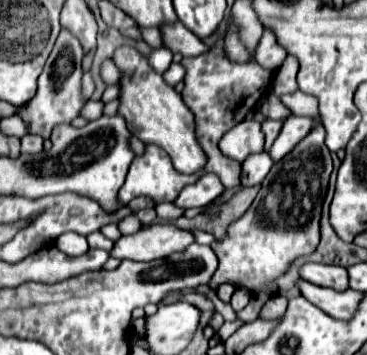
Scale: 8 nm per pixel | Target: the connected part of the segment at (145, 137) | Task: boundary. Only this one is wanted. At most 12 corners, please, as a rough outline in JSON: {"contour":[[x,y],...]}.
{"contour":[[134,47],[114,63],[124,77],[118,113],[134,137],[162,147],[176,171],[208,157],[196,121]]}

